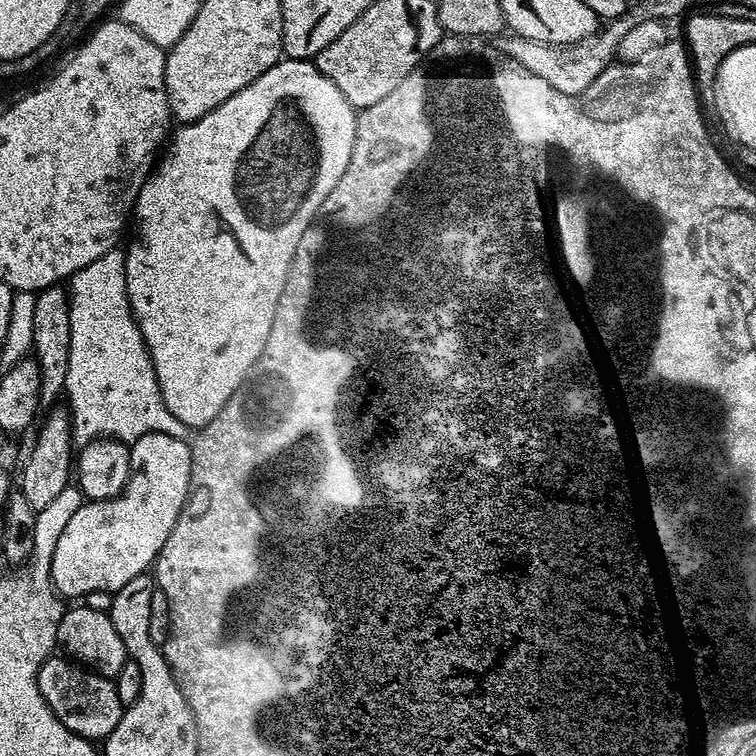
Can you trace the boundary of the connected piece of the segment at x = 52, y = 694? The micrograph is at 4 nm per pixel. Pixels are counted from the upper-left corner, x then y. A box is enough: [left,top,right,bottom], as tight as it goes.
[36,654,126,741]

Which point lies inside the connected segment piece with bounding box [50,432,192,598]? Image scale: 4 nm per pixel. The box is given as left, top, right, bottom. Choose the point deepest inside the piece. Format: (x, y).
(107, 542)

